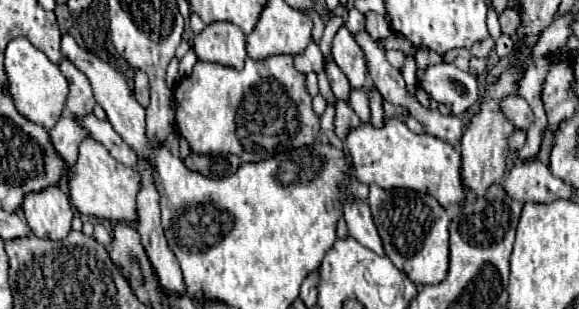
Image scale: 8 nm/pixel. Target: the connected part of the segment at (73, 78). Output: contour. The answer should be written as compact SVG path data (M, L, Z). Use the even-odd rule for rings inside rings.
M61 59L59 63L61 73L65 75L67 83L69 83L69 95L67 95L67 111L71 111L77 117L85 117L89 113L93 113L93 107L97 105L95 97L93 97L93 89L89 79L85 77L85 73L81 73L69 59Z

